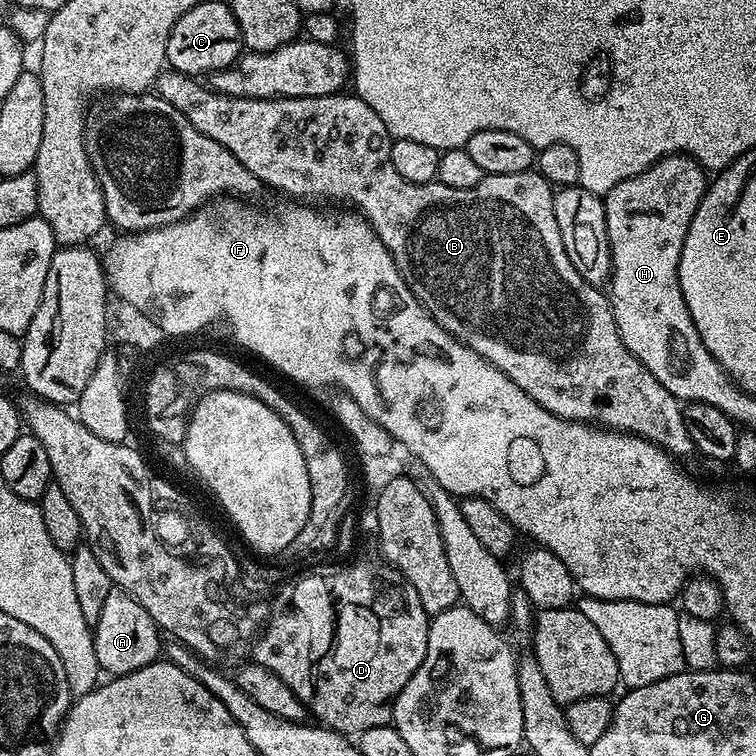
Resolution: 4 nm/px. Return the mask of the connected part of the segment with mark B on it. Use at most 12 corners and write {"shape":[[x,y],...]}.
{"shape":[[355,94],[155,95],[337,200],[442,330],[560,420],[693,455],[539,171],[406,182]]}

